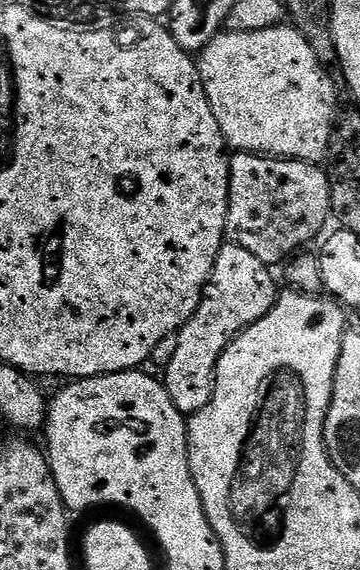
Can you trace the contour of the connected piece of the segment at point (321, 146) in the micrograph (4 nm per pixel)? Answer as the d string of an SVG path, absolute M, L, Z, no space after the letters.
M293 25L264 28L264 32L223 32L200 51L196 61L204 92L208 92L208 104L212 104L216 124L220 124L220 132L231 151L297 158L315 164L325 159L330 150L330 136L336 130L334 109L338 106L338 94L333 80L326 75L327 67Z

